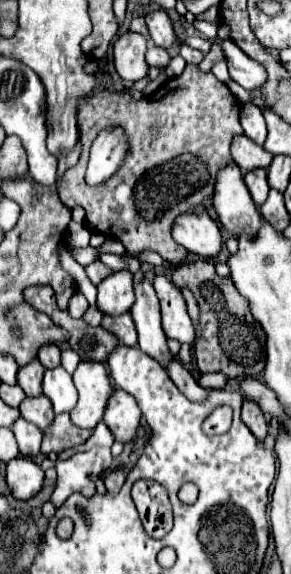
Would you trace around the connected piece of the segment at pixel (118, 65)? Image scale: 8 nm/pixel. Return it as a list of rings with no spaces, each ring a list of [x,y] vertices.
[[[133,31],[123,33],[117,43],[113,45],[113,61],[119,77],[123,81],[141,81],[147,77],[147,61],[145,61],[147,41],[143,35],[137,35]]]

